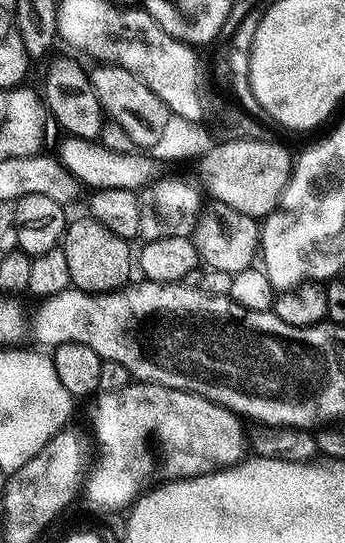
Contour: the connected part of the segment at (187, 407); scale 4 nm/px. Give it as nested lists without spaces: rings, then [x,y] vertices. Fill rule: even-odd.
[[[133,381],[120,391],[96,394],[93,402],[95,408],[91,411],[91,431],[99,446],[99,456],[86,472],[85,493],[87,489],[87,499],[93,506],[104,507],[107,511],[115,511],[118,507],[130,508],[152,485],[211,475],[225,467],[234,467],[244,458],[249,447],[245,423],[240,416],[191,391],[173,389],[160,383]]]

